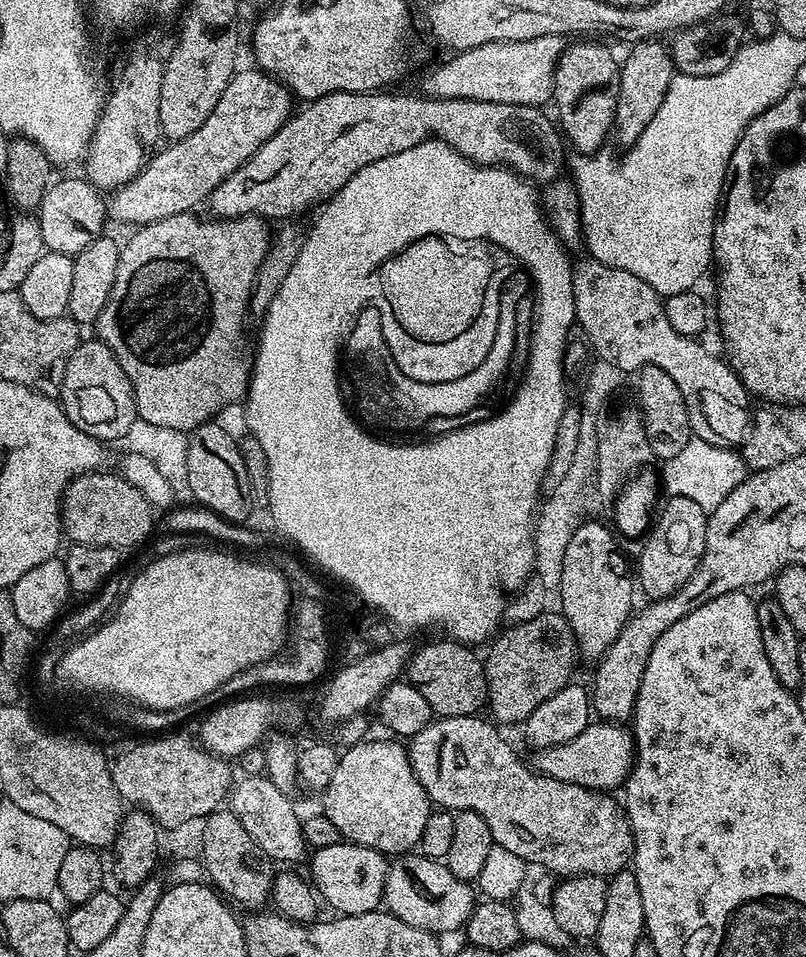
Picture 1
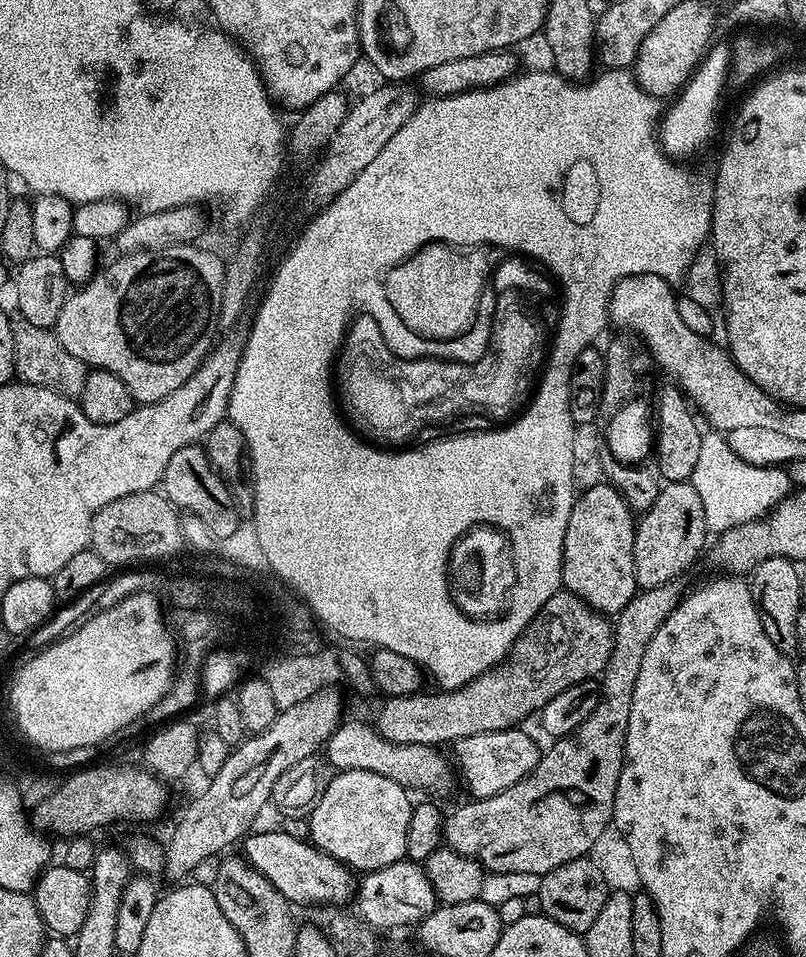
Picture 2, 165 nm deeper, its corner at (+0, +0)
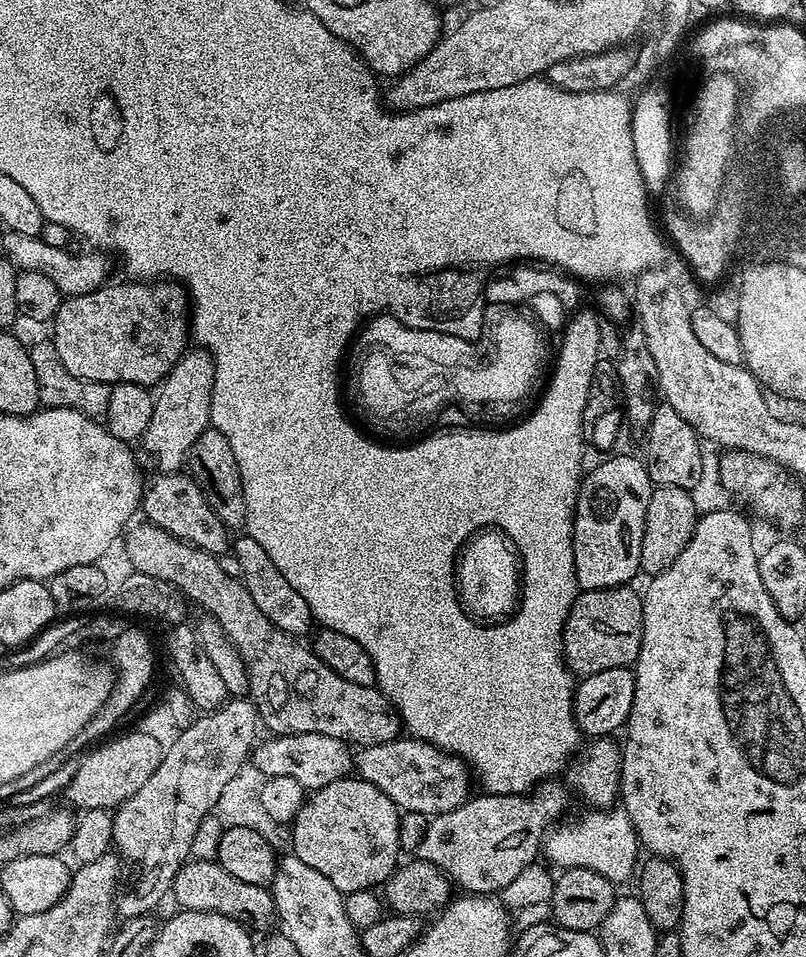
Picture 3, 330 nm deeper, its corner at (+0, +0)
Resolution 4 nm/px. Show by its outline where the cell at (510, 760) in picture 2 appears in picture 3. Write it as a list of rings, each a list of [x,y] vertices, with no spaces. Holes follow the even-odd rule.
[[[397,738],[381,744],[363,745],[354,756],[357,777],[382,790],[401,813],[417,812],[426,817],[446,814],[469,799],[470,769],[458,756],[424,740]]]

